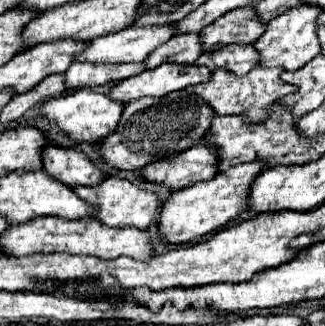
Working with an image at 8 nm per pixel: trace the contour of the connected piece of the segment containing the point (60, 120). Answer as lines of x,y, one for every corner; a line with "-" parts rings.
80,88
76,92
70,92
58,98
50,98
40,108
40,114
44,116
46,122
56,124
74,144
80,144
80,142
100,142
102,138
112,134
118,126
122,110
124,110
124,104
110,100
106,94
98,94
88,88

